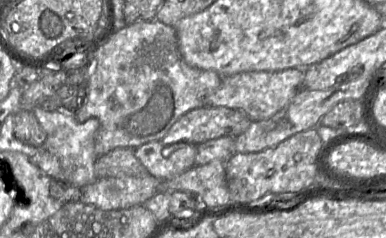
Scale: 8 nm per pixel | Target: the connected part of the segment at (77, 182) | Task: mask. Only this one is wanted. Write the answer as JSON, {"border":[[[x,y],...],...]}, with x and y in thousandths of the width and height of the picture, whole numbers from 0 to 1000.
{"border":[[[106,445],[88,450],[83,466],[119,559],[114,622],[153,668],[171,761],[205,790],[244,765],[254,748],[244,693],[251,668],[246,567],[256,538],[256,504],[233,496],[220,513],[207,513],[189,466],[127,466]]]}

